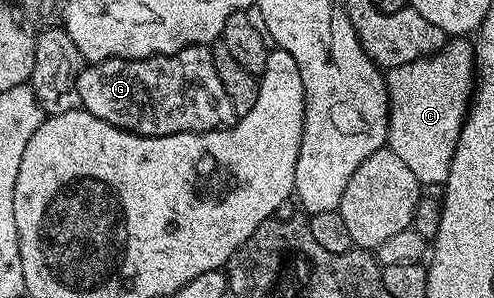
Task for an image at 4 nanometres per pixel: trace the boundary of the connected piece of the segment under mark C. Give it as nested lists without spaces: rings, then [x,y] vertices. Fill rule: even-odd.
[[[462,37],[451,38],[442,50],[385,72],[390,98],[388,149],[396,153],[396,157],[416,173],[419,184],[425,186],[426,183],[430,187],[445,184],[476,90],[474,47],[466,42]]]

